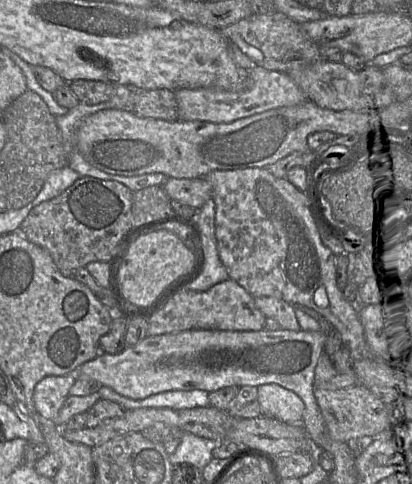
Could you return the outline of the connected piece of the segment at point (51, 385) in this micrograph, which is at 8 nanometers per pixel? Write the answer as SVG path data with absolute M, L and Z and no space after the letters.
M74 373L46 376L40 380L33 391L33 402L37 412L46 419L54 420L75 381Z

